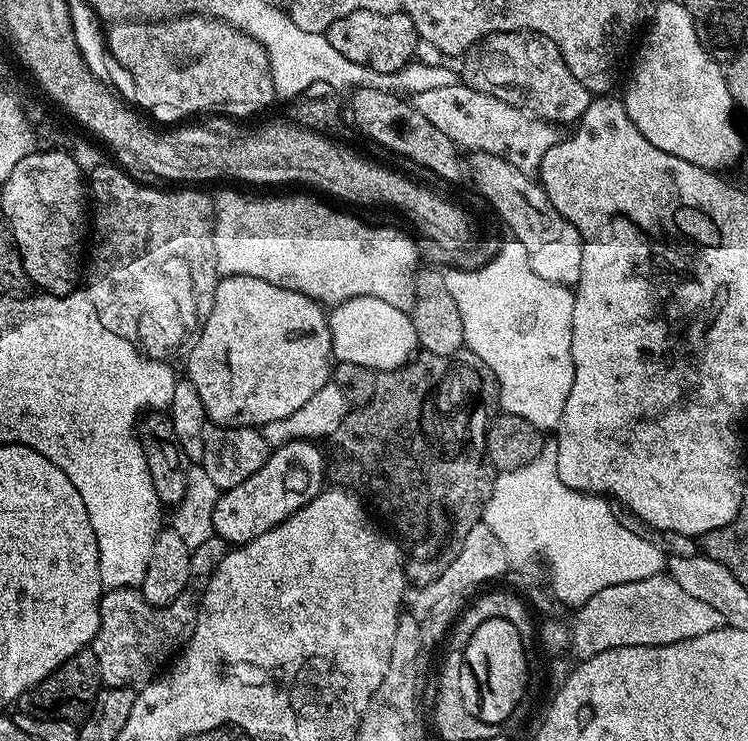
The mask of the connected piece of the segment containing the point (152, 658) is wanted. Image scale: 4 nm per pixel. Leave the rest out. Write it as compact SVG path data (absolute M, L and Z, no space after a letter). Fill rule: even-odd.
M136 588L107 589L100 597L100 621L90 645L98 658L101 685L139 690L152 683L194 634L197 611L198 596L192 590L185 590L165 608L155 608Z

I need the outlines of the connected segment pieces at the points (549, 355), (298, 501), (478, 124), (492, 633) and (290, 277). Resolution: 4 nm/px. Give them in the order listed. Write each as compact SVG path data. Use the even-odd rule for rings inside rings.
M508 238L501 243L500 253L486 266L467 272L448 268L444 272L446 290L454 297L454 306L462 314L462 330L467 351L473 352L490 370L496 379L498 404L504 412L518 418L526 418L541 430L554 430L562 418L570 386L574 386L574 362L570 350L572 319L574 318L575 291L569 285L546 282L538 278L530 266L526 246Z
M297 438L273 447L262 470L250 474L246 482L238 482L238 486L223 489L214 506L213 533L230 546L248 544L309 504L325 487L326 456L316 444L308 438Z
M457 82L450 86L438 86L438 90L422 90L411 97L410 103L418 114L424 115L437 130L456 144L457 149L468 148L469 153L489 152L509 160L518 170L529 174L540 171L540 163L558 139L557 125L538 120L521 108L510 106L490 94L475 92L470 85Z
M502 618L482 622L464 648L461 696L466 710L490 724L500 724L515 710L528 686L526 650L518 630Z
M220 192L214 196L214 250L216 270L221 277L249 276L274 282L286 290L306 294L325 306L335 306L359 296L382 298L390 306L411 313L416 297L416 274L421 263L416 244L396 228L375 228L344 212L335 212L308 196L243 196Z

